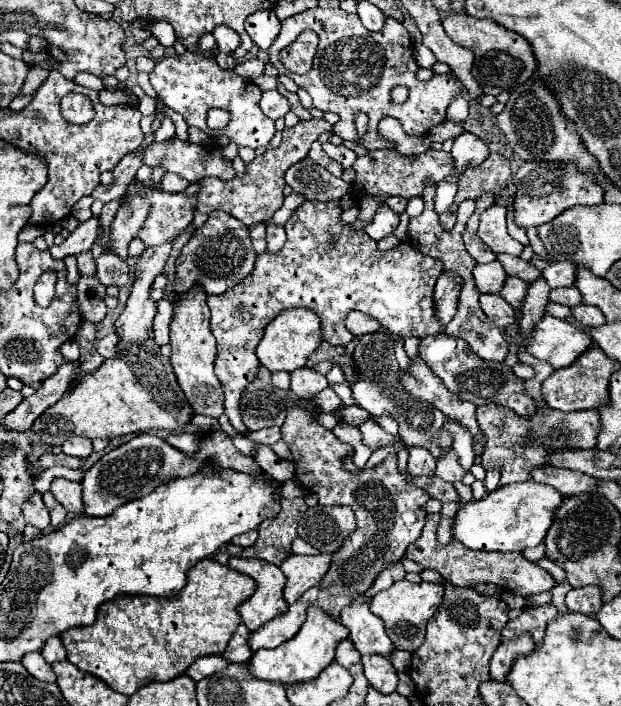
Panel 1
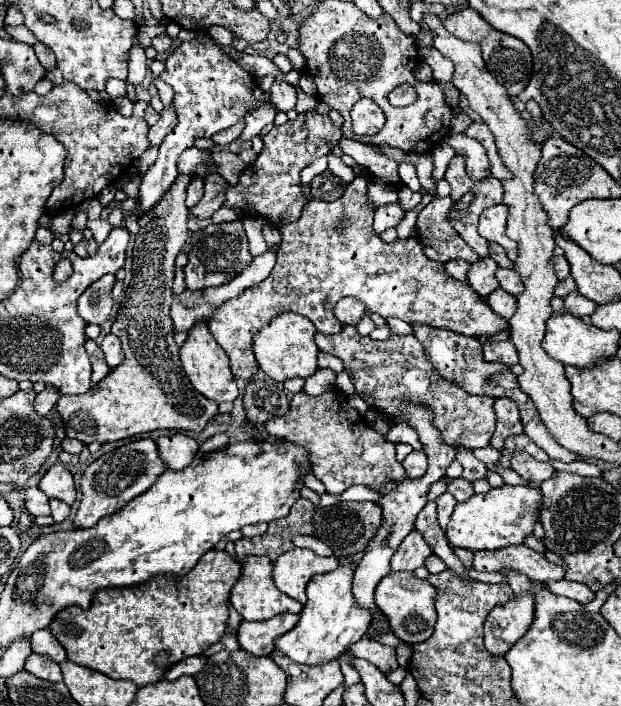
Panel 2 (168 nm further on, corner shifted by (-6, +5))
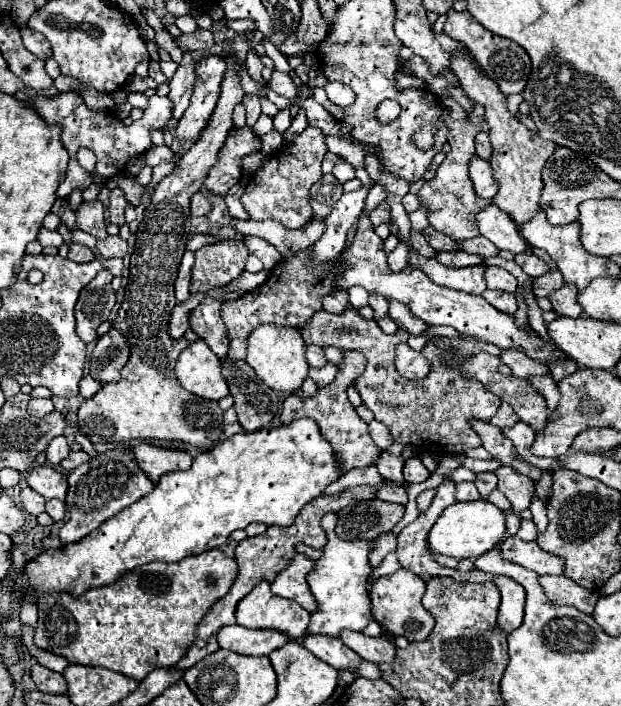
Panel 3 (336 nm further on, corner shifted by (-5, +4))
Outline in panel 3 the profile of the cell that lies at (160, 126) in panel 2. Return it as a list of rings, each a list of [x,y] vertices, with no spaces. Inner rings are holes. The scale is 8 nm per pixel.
[[[179,65],[173,79],[169,81],[169,101],[173,101],[173,113],[171,119],[167,121],[167,125],[161,129],[163,133],[171,131],[175,127],[175,123],[179,121],[179,117],[183,117],[185,109],[189,107],[189,97],[191,97],[191,89],[193,89],[193,81],[195,81],[195,65]]]

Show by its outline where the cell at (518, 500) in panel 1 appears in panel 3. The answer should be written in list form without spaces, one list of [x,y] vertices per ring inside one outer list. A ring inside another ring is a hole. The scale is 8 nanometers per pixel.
[[[477,499],[477,501],[449,505],[441,513],[441,517],[437,519],[437,523],[433,525],[433,529],[429,533],[429,547],[441,555],[451,555],[455,559],[465,559],[465,557],[471,559],[471,557],[479,557],[479,555],[491,551],[505,537],[507,537],[505,513],[489,501]]]

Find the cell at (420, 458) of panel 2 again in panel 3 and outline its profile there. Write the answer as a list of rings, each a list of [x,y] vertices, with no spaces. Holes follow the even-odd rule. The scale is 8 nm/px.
[[[411,457],[405,461],[405,469],[403,469],[405,481],[407,483],[423,483],[429,477],[427,467],[421,463],[419,457]]]

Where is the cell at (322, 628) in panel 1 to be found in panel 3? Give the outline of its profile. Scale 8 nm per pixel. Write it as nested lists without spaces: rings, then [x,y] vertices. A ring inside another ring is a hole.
[[[325,513],[321,519],[321,527],[327,533],[327,545],[323,547],[323,557],[317,559],[315,573],[307,575],[307,583],[311,587],[311,593],[317,601],[317,611],[311,613],[311,623],[305,631],[305,635],[317,633],[327,637],[339,637],[341,631],[363,631],[371,621],[371,601],[367,593],[367,577],[373,573],[369,567],[369,545],[371,541],[359,541],[349,543],[335,537],[335,515]]]

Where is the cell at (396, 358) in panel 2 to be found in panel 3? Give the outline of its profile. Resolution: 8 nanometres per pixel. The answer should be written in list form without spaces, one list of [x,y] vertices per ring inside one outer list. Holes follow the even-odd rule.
[[[347,309],[341,315],[333,315],[327,311],[315,313],[313,321],[305,329],[299,329],[303,333],[303,339],[307,343],[319,345],[319,347],[337,347],[341,351],[361,351],[367,359],[367,367],[357,377],[353,387],[363,399],[363,405],[373,411],[375,419],[385,423],[393,435],[393,445],[385,449],[377,461],[379,473],[397,485],[405,485],[403,479],[403,457],[401,451],[405,445],[413,445],[421,451],[431,451],[435,455],[461,455],[467,449],[481,447],[481,437],[475,433],[471,421],[489,421],[499,405],[501,399],[493,393],[489,393],[483,385],[477,385],[477,381],[463,379],[455,369],[447,367],[441,359],[443,351],[471,347],[471,355],[479,351],[501,351],[495,345],[489,345],[485,341],[477,341],[471,337],[463,339],[447,339],[439,337],[437,345],[429,343],[421,349],[423,357],[431,363],[431,371],[425,379],[409,381],[403,379],[395,367],[395,347],[403,341],[407,341],[409,333],[405,329],[399,329],[395,335],[387,335],[381,331],[375,319],[365,319],[357,309]]]

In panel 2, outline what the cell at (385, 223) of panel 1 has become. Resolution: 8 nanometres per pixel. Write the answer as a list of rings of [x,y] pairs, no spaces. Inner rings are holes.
[[[384,204],[376,208],[374,214],[374,230],[378,234],[382,234],[386,228],[398,226],[398,222],[404,218],[404,210],[400,208],[400,204]]]

